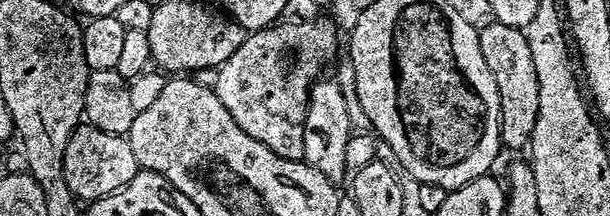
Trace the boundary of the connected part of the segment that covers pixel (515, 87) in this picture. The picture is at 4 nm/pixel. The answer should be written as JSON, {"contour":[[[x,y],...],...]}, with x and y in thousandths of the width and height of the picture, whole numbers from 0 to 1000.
{"contour":[[[808,102],[803,130],[800,120],[787,134],[785,162],[789,171],[789,227],[792,231],[792,269],[798,269],[798,306],[805,306],[805,343],[811,361],[815,384],[815,412],[818,417],[818,454],[821,458],[821,495],[825,505],[825,667],[830,690],[834,685],[856,685],[859,690],[866,671],[870,620],[877,602],[877,574],[880,565],[880,347],[877,343],[877,269],[870,269],[867,245],[867,199],[864,176],[851,130],[831,130],[821,106]]]}

